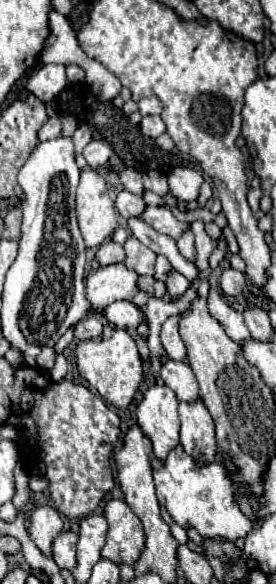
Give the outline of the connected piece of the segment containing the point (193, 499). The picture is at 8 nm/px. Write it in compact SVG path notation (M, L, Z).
M181 446L173 448L171 454L167 456L163 468L155 470L153 472L153 478L155 478L155 488L157 488L157 500L161 506L165 506L171 514L171 518L181 524L183 528L187 526L193 526L197 528L197 532L203 536L203 538L227 538L227 540L237 540L237 538L245 538L257 524L251 522L235 504L235 492L237 490L247 490L245 484L235 484L229 476L227 476L227 470L235 470L235 466L227 460L227 456L217 456L217 460L213 464L207 464L207 466L197 466L195 460L183 452Z

